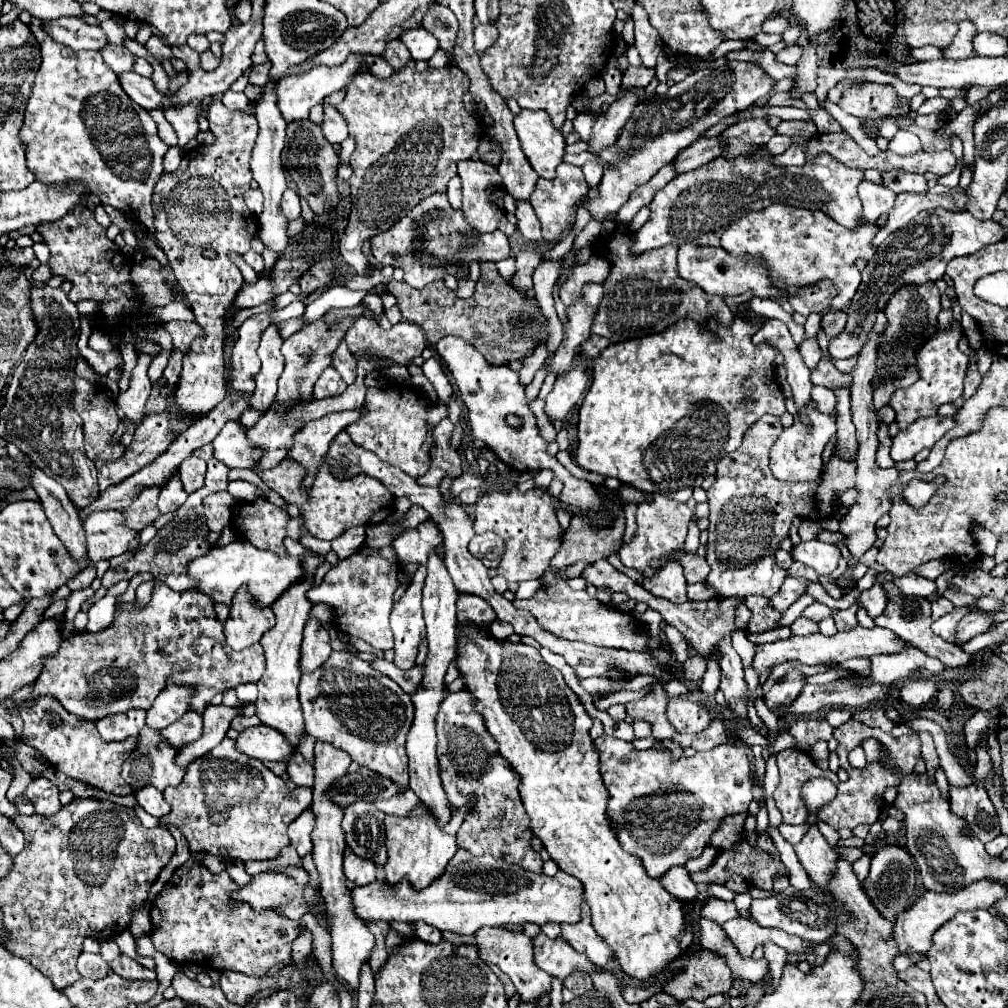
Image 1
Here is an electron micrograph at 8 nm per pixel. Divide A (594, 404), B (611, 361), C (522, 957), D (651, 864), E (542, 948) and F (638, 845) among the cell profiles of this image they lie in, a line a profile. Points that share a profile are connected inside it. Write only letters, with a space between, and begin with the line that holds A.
A B
C
D F
E

